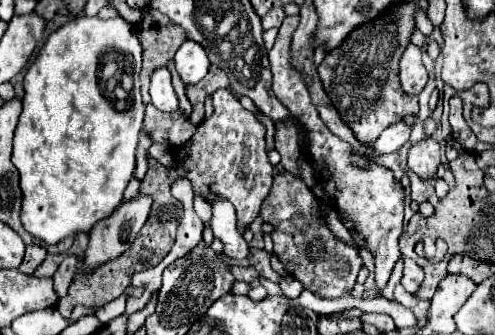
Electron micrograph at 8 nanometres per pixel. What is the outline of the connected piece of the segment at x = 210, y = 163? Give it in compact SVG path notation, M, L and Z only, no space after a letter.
M220 88L212 98L214 112L196 128L196 134L192 136L194 144L190 148L180 146L172 150L174 164L170 166L170 182L178 178L174 166L178 162L184 164L190 172L188 180L192 182L194 192L202 194L210 202L216 198L228 198L238 214L238 230L244 232L258 216L260 206L272 188L274 166L266 156L266 128L238 102L238 98L234 98L230 90Z

